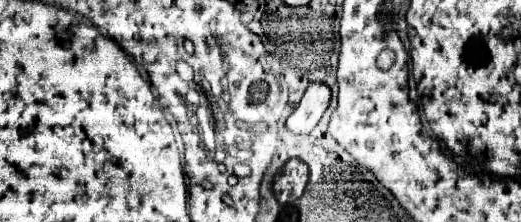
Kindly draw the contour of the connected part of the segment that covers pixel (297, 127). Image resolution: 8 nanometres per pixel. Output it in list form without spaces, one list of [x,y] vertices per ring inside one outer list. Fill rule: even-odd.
[[[310,82],[310,86],[304,92],[300,104],[296,106],[296,110],[286,120],[288,130],[298,132],[298,134],[310,132],[318,124],[318,120],[322,118],[322,112],[326,110],[328,100],[330,100],[328,84],[324,84],[324,82]]]

